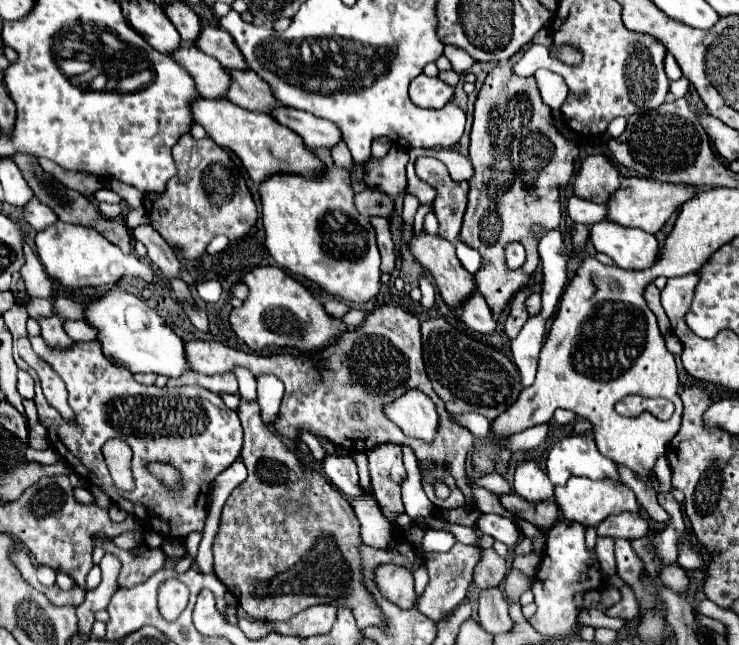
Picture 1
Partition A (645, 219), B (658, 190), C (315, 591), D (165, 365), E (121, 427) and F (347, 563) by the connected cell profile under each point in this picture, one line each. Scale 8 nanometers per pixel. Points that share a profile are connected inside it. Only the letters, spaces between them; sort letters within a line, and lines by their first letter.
A B
C F
D
E

